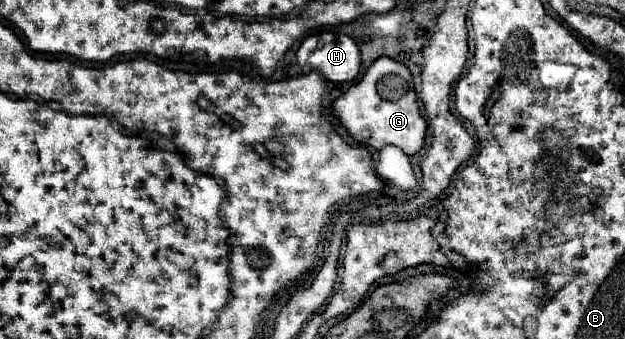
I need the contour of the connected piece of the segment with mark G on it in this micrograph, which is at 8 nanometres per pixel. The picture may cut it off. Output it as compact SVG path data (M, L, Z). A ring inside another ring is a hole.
M377 58L367 68L363 78L333 102L333 116L351 134L351 138L355 138L355 142L375 150L393 144L399 146L407 156L413 156L421 150L425 140L427 122L419 114L413 76L393 58Z

